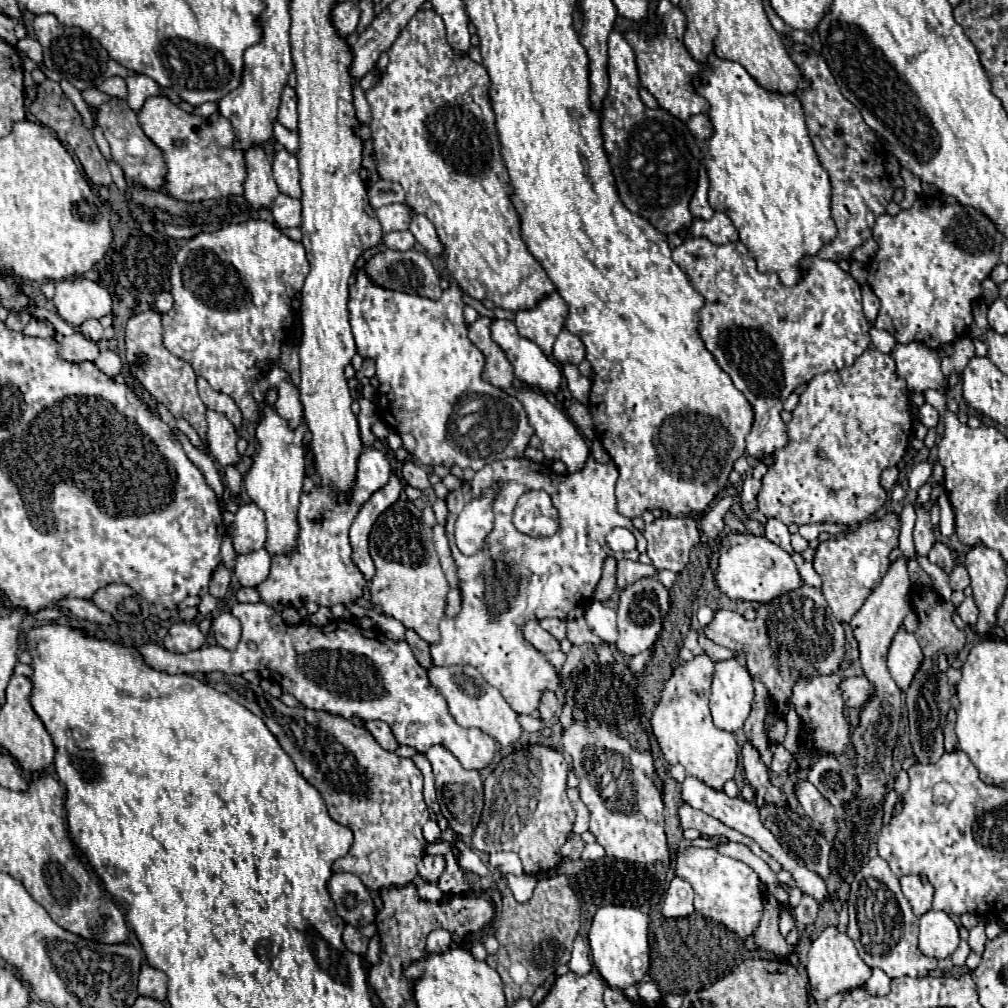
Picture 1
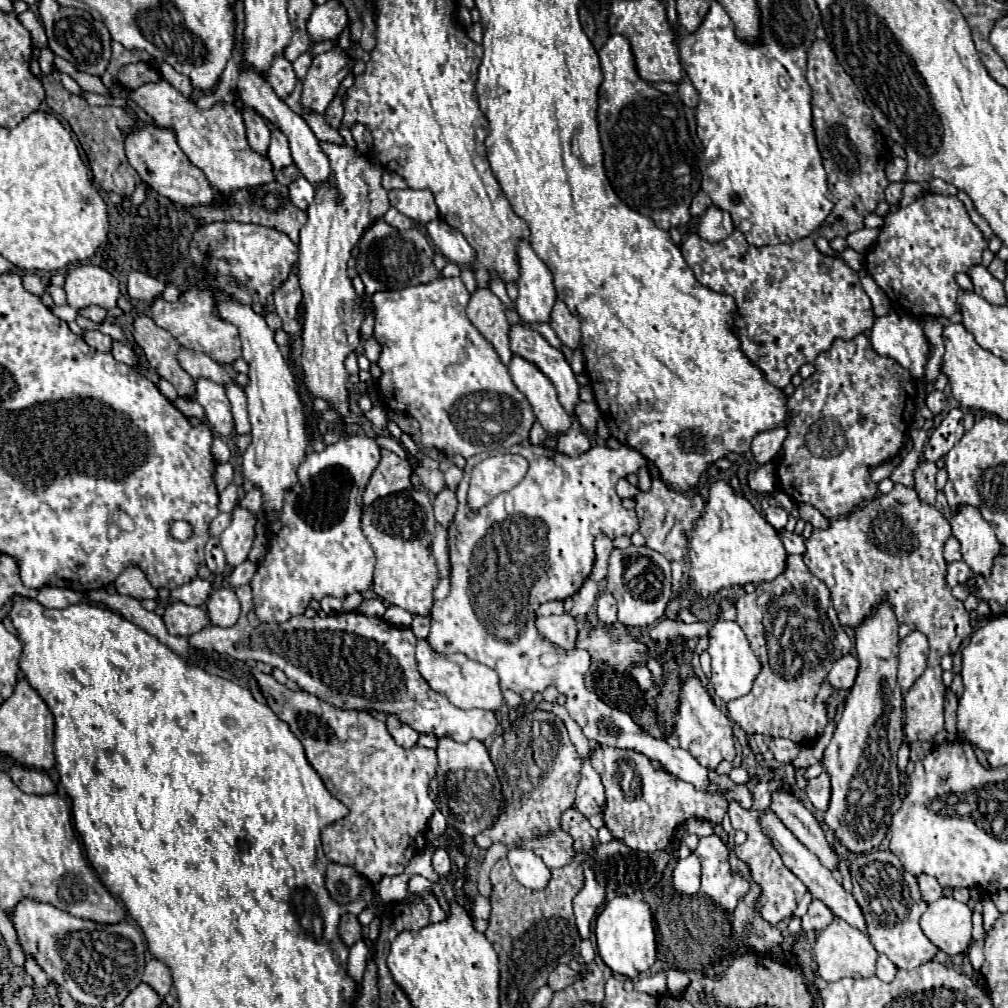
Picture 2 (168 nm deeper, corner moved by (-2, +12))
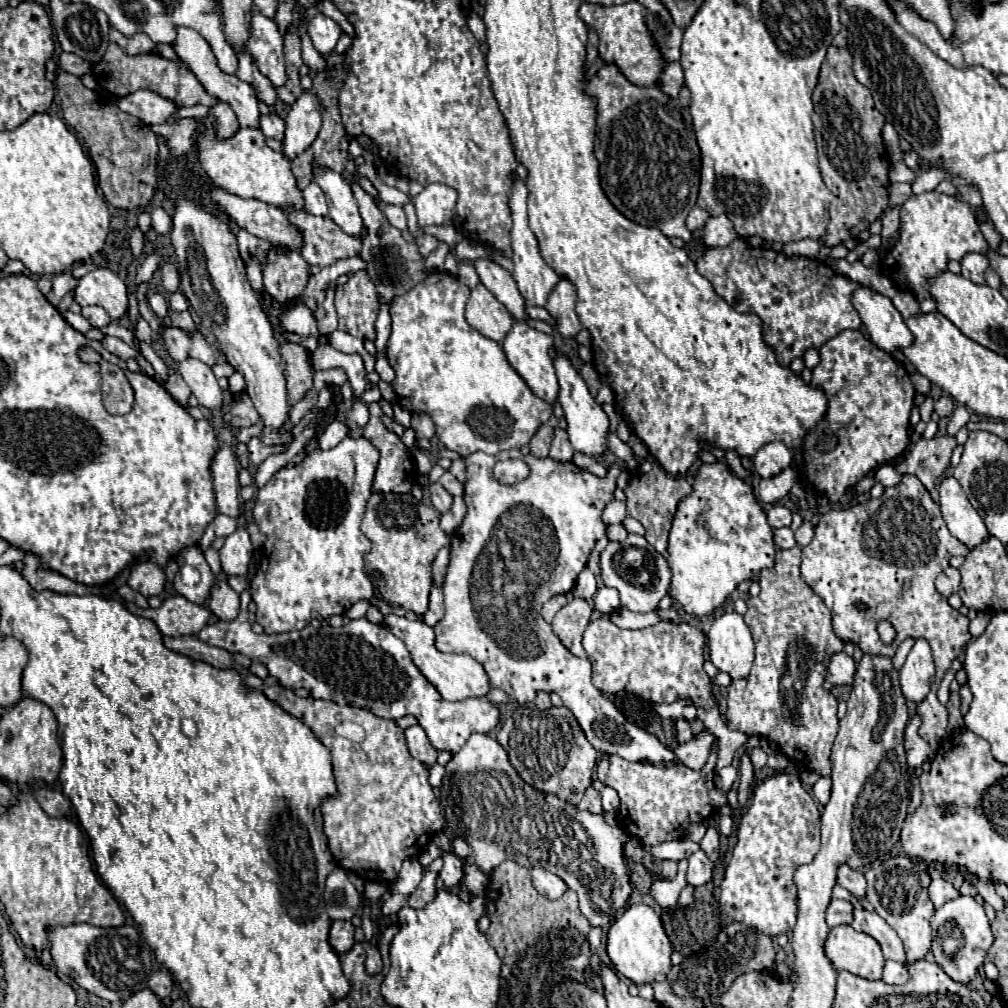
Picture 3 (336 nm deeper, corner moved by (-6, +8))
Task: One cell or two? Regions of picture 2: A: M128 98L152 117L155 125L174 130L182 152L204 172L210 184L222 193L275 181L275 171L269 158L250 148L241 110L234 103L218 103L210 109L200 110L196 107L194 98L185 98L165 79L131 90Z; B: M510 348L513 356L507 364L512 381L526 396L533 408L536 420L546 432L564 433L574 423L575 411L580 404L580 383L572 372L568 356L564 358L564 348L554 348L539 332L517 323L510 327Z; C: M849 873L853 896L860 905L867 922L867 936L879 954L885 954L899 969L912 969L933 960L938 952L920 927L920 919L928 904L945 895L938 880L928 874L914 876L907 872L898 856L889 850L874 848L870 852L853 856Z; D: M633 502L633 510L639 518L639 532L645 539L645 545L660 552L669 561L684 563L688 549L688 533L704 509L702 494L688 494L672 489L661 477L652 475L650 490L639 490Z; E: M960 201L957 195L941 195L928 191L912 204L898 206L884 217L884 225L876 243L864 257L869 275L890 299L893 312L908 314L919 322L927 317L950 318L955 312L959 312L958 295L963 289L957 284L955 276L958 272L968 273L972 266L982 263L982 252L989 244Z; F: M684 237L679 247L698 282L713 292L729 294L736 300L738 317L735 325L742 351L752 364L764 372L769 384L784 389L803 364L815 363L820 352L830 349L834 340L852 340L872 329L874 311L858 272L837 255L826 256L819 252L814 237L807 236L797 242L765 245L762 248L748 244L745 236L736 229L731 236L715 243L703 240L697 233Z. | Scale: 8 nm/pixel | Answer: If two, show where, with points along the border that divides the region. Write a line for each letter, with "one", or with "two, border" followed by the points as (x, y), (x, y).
A: one
B: two, border (513, 354), (519, 354), (531, 361), (548, 378), (561, 407), (573, 420)
C: two, border (917, 877), (916, 881), (921, 898), (927, 904)
D: one
E: one
F: one

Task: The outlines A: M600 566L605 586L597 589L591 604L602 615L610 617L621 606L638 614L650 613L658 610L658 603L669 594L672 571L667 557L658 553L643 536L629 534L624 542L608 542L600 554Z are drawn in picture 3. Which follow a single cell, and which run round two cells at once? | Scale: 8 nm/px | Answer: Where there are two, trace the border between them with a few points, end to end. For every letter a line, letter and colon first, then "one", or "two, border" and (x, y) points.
A: two, border (605, 586), (613, 587), (617, 591), (621, 605)

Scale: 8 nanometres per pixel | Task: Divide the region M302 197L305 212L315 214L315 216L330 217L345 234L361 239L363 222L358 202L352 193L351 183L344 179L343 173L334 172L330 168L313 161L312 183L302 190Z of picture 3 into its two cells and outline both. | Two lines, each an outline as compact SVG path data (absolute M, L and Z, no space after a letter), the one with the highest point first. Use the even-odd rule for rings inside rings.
M313 161L312 183L318 184L325 194L330 217L338 227L348 234L361 239L363 222L361 220L358 202L352 193L351 183L348 183L343 173Z
M310 183L302 190L302 197L305 212L315 214L315 216L328 217L329 208L325 201L325 194L320 186Z

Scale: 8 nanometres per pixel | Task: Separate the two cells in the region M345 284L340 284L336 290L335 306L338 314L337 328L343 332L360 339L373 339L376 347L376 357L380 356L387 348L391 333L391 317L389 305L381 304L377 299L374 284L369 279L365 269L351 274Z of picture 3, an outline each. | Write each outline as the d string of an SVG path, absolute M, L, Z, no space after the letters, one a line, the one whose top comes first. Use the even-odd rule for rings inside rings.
M365 269L351 274L345 284L340 284L336 290L335 306L338 314L337 328L360 339L375 339L375 322L381 308L377 299L374 284L369 279Z
M381 304L379 314L375 322L376 357L380 356L387 348L388 339L391 333L391 317L389 315L389 305Z

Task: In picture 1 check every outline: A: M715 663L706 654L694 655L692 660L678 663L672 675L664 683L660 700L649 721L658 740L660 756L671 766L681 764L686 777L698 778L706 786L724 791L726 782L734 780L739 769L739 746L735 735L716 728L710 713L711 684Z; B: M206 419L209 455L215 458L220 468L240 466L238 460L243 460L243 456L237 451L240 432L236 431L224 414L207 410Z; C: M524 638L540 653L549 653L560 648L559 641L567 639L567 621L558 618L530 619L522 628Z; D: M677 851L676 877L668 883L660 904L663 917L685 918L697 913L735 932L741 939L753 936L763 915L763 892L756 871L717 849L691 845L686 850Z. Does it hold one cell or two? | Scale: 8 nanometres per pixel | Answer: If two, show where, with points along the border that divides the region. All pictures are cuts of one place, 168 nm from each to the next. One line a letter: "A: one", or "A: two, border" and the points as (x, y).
A: one
B: one
C: two, border (539, 621), (538, 623), (558, 641)
D: two, border (676, 877), (679, 876), (692, 888), (692, 905), (695, 912)

